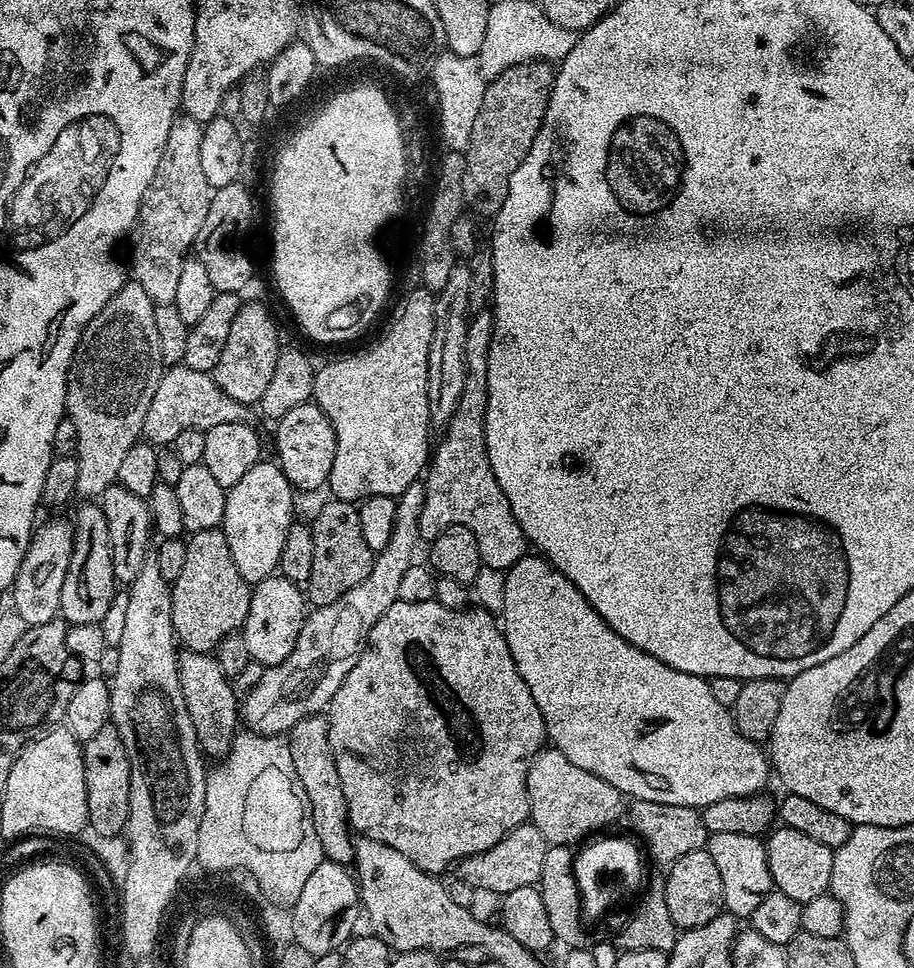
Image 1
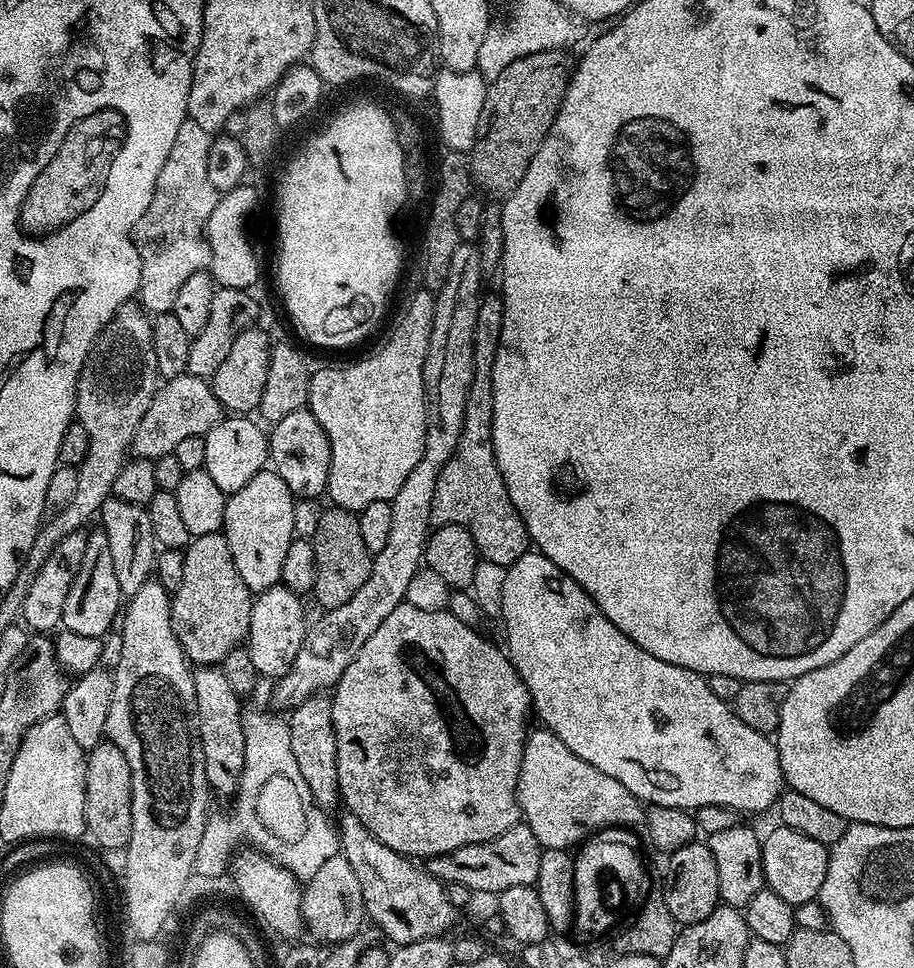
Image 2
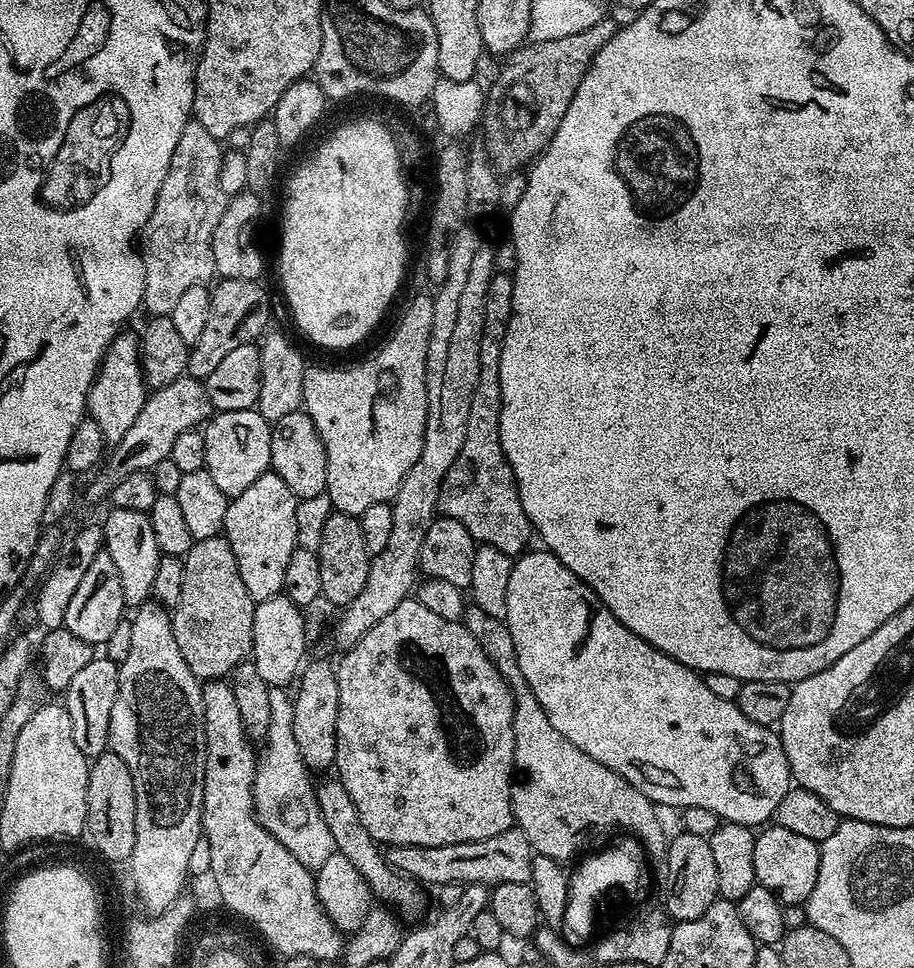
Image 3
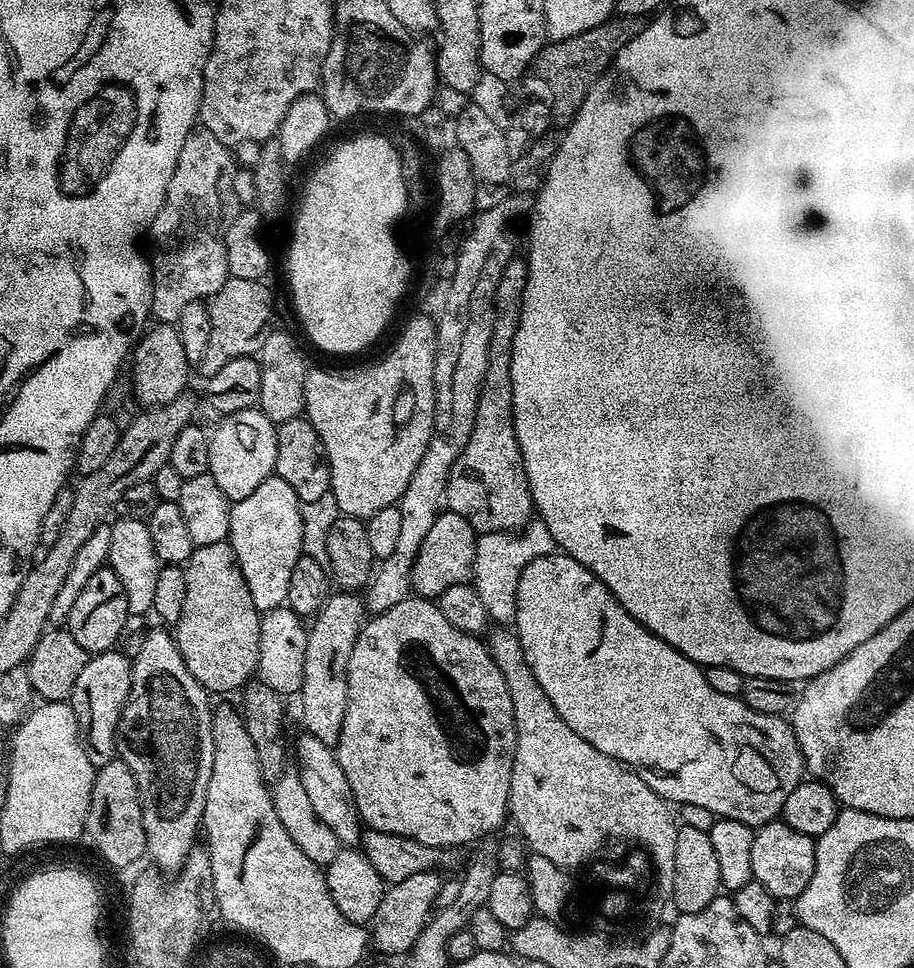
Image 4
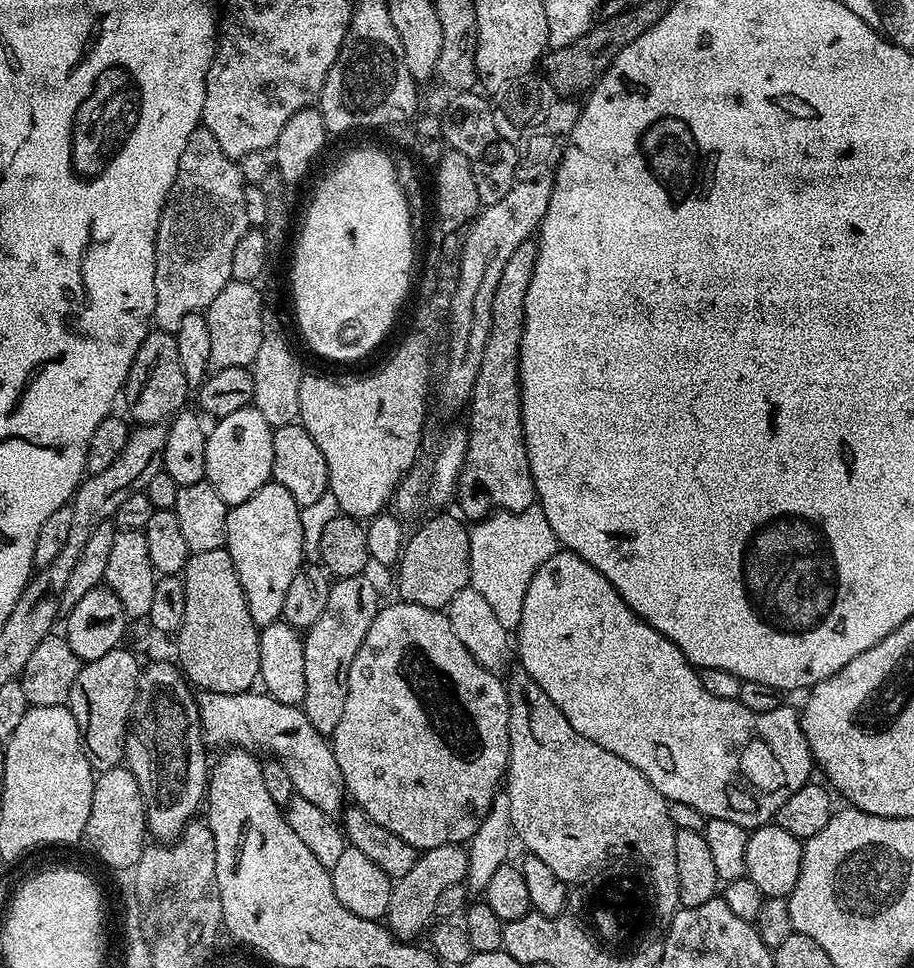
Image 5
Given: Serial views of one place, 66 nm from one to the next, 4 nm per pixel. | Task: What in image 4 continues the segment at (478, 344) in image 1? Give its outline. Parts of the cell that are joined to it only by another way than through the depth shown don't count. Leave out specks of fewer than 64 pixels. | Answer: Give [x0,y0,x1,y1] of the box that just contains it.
[444,258,534,534]

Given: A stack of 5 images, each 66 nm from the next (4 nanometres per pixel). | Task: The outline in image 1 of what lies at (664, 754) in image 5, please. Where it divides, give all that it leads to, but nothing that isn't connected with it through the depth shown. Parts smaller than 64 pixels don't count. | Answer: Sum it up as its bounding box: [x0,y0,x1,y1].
[502,554,770,809]

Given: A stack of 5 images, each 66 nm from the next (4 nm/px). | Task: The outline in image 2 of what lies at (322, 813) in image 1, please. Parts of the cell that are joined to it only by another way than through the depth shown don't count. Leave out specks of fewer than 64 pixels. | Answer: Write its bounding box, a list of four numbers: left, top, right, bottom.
[287,694,341,810]

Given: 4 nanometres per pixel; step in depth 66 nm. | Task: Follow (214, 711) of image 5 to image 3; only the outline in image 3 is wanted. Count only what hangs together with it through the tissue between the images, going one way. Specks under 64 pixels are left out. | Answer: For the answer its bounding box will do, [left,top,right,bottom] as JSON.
[315,778,424,921]

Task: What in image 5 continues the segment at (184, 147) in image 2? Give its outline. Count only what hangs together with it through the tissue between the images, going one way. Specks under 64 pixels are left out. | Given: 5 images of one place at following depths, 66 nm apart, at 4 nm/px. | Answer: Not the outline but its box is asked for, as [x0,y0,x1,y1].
[154,128,250,334]

